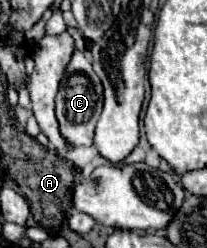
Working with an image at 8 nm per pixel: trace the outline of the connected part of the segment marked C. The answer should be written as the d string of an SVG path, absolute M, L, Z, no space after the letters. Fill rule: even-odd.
M75 50L73 58L65 70L65 76L61 80L57 98L55 98L55 114L57 114L59 130L61 130L61 136L65 138L65 142L71 146L91 146L93 144L93 130L99 120L101 108L103 108L101 80L95 76L91 62L85 58L85 54Z

